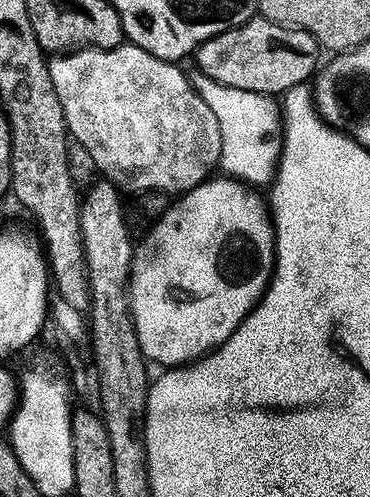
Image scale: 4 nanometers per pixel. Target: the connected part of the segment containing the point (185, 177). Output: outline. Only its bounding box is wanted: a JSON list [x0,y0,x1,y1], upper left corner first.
[48,42,221,196]

